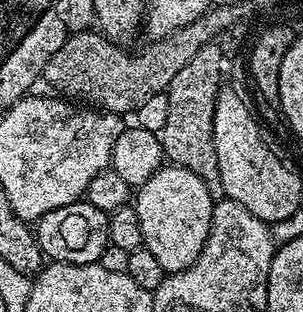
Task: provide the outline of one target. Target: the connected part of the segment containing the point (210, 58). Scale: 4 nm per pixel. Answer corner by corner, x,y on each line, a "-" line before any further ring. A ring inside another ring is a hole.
213,41
205,47
174,76
168,83
170,113
166,125
158,132
160,145
164,149
167,162
177,167
190,169
206,185
214,197
224,195
222,177
218,173
218,153
214,153
214,105
222,86
220,62
224,55
220,52
219,42

